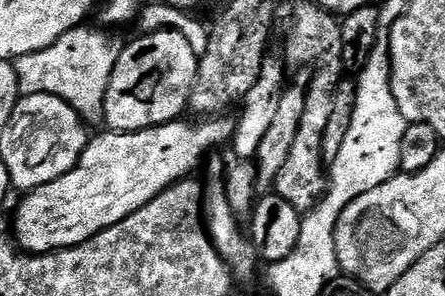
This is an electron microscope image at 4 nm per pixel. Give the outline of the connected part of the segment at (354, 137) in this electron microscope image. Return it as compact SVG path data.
M376 39L375 49L369 54L365 66L359 69L354 86L355 105L349 134L345 134L345 143L330 161L327 191L305 216L306 220L315 224L337 224L345 206L349 206L353 198L369 194L369 190L389 182L399 172L401 142L405 138L408 122L397 106L397 98L393 98L391 54L386 39Z

